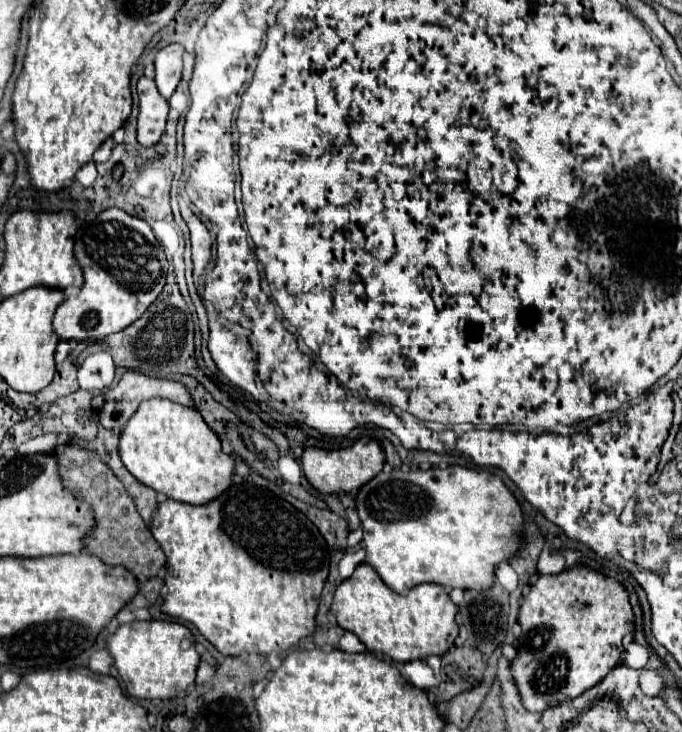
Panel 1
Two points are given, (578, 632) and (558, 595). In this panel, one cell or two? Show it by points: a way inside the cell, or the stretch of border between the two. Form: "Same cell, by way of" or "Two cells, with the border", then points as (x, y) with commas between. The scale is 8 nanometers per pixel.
Same cell, by way of (563, 616)

